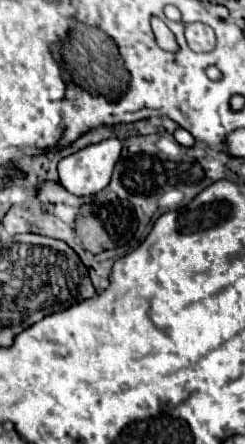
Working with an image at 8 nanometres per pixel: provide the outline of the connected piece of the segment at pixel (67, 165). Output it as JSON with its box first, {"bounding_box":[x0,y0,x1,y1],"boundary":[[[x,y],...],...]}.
{"bounding_box":[58,138,122,196],"boundary":[[[108,138],[98,144],[90,144],[68,158],[62,158],[58,162],[60,184],[76,196],[100,192],[110,184],[110,176],[120,152],[122,140]]]}

